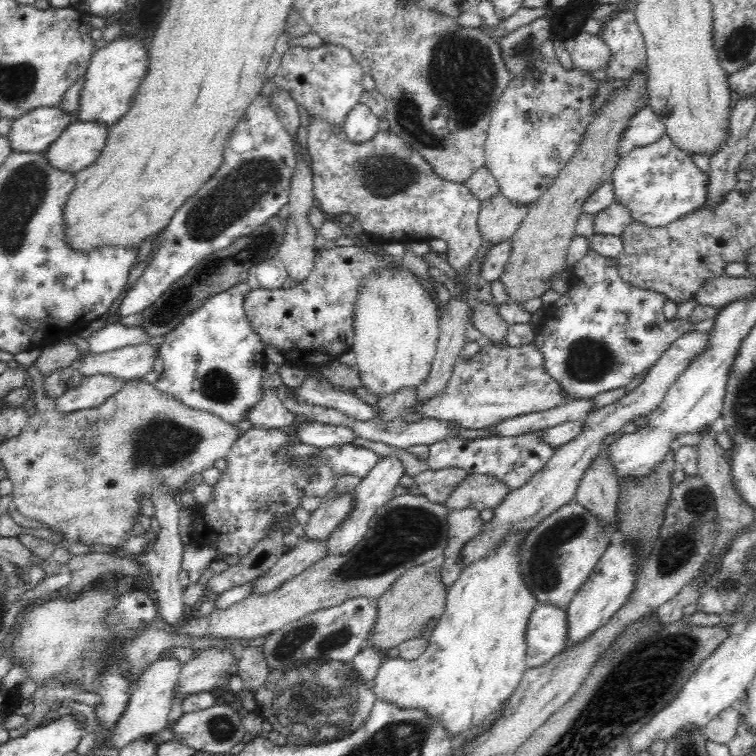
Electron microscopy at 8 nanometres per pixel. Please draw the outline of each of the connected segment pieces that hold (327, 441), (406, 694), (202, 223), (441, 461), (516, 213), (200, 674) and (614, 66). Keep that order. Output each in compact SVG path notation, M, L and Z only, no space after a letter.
M305 422L297 428L296 438L301 444L324 449L332 446L351 444L357 435L346 425L322 424L320 422Z
M528 529L518 531L517 533L508 533L504 540L500 540L500 544L492 550L490 556L486 556L484 560L478 560L476 562L466 565L462 572L459 574L459 579L456 580L451 587L447 588L446 596L446 608L440 620L437 620L436 626L429 632L428 645L425 651L416 659L407 661L402 657L388 658L384 657L380 668L377 670L377 675L375 679L370 684L371 690L375 693L377 698L381 700L386 700L390 703L396 703L398 707L404 709L422 709L426 711L428 715L432 715L435 719L440 720L440 723L448 729L450 733L451 742L465 741L465 736L467 732L476 725L479 725L492 711L495 711L498 707L501 707L504 702L507 702L512 694L515 692L517 686L520 684L521 678L526 672L526 639L525 632L526 626L528 626L528 620L534 606L538 603L536 597L532 595L532 592L528 591L526 583L524 583L524 577L520 573L520 558L521 558L521 545L524 543L525 536L528 534Z
M256 96L229 136L216 176L180 206L157 237L158 248L152 260L122 298L117 314L141 313L200 260L248 236L277 216L289 199L292 175L297 167L296 146L294 136L282 128L271 108L269 96Z
M538 432L508 438L487 437L475 440L448 436L448 438L438 440L436 444L430 445L429 448L430 456L426 461L430 470L460 468L467 475L480 474L494 477L508 487L510 491L524 486L532 476L535 476L546 466L547 462L554 456L554 452L556 452L556 449L552 449L552 447L548 447L546 443L540 441Z
M498 192L481 202L478 229L483 241L498 244L511 239L528 214L528 206L506 199Z
M228 649L196 650L194 658L183 664L174 693L184 698L198 692L215 692L217 684L227 681L234 672L235 664Z
M616 14L603 22L598 37L610 47L610 63L605 69L611 79L628 80L646 63L646 45L631 15Z

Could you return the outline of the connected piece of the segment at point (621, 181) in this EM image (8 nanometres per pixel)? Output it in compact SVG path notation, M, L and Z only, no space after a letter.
M648 147L633 148L627 155L619 158L612 173L615 202L627 208L632 221L648 228L660 228L705 204L707 176L698 169L690 156L654 156L660 168L650 168L649 154Z

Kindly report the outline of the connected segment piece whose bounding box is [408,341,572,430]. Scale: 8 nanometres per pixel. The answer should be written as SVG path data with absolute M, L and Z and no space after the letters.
M482 342L481 349L469 358L462 358L453 366L452 376L447 385L436 396L426 400L420 406L412 406L408 413L419 413L424 418L456 423L462 429L480 430L488 426L498 425L507 419L520 417L536 412L546 412L550 408L558 408L572 402L561 391L560 385L544 370L544 357L533 345L511 347L510 345L494 345L490 342Z

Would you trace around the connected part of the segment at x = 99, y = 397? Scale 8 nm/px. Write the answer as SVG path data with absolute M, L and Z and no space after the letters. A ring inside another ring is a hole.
M94 374L85 377L80 386L68 390L54 402L60 412L72 413L100 407L109 396L116 394L125 380L109 374Z

